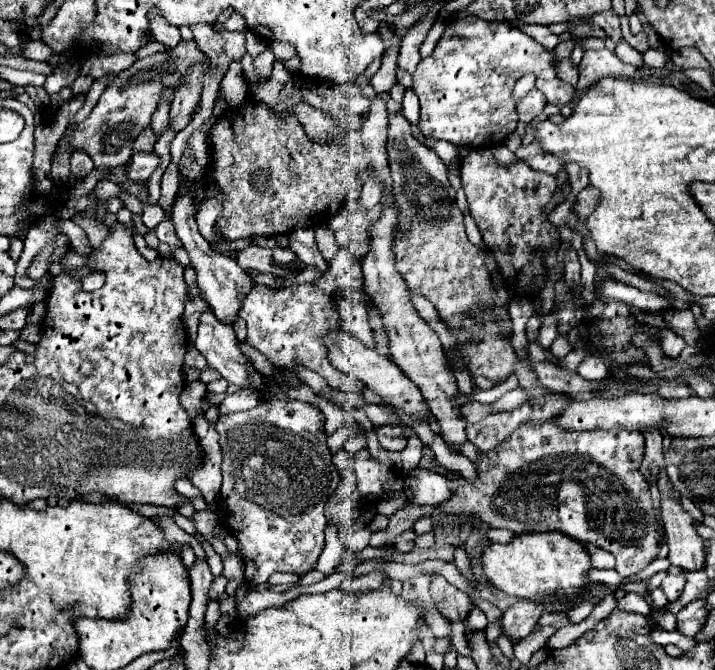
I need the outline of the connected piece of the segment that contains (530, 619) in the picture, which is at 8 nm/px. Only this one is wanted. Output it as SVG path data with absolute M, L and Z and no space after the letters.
M520 600L510 606L502 616L502 636L506 636L510 642L526 638L534 630L534 624L546 606L548 604L528 604L528 600Z

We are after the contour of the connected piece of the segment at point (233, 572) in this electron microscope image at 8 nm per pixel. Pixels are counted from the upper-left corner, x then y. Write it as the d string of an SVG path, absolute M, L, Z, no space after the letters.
M230 554L230 558L224 562L224 576L228 580L244 580L244 562L240 554Z

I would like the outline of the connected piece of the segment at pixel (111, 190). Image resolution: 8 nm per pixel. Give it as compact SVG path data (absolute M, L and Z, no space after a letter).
M102 180L96 184L92 192L94 192L94 196L96 196L97 200L107 200L111 197L116 197L120 192L126 192L126 190L123 190L123 188L115 183Z

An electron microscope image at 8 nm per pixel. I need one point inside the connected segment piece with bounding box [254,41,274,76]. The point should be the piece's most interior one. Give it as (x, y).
(263, 63)

